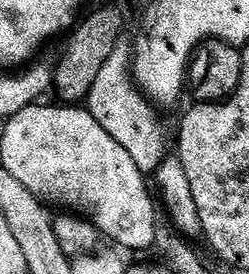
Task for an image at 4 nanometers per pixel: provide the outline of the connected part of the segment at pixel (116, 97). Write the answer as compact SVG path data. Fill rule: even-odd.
M124 44L110 52L110 60L106 60L98 80L94 80L94 88L90 88L86 109L118 144L122 144L122 148L126 148L126 152L130 152L130 160L138 164L142 173L152 176L169 157L168 138L164 135L164 126L160 123L159 116L156 115L157 107L149 102L132 76L132 59L129 47L127 50L127 45Z

